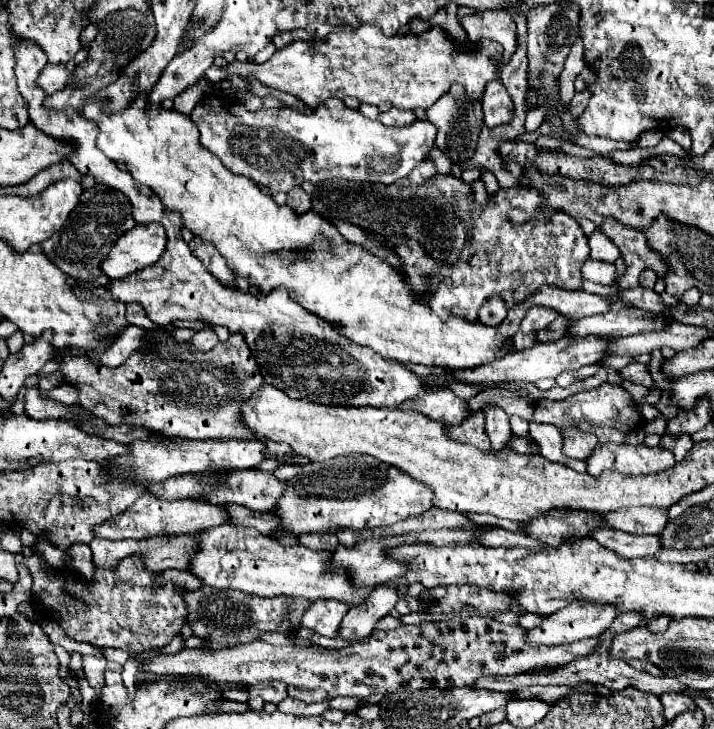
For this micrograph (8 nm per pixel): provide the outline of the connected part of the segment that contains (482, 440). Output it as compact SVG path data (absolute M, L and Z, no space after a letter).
M476 411L470 419L466 419L458 427L446 427L446 433L458 443L476 445L482 451L490 449L490 441L488 441L486 431L484 431L484 413L482 411Z

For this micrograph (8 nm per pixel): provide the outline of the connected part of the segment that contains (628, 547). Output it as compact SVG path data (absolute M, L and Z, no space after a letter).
M594 529L590 537L598 539L606 549L614 549L620 555L628 557L644 557L644 555L656 555L660 549L658 537L654 535L628 535L614 529Z

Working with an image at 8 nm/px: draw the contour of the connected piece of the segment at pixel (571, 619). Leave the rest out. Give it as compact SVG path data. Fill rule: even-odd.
M572 603L564 609L558 609L556 613L552 615L546 615L542 619L542 623L534 629L528 629L524 635L526 639L526 645L534 645L534 647L540 647L540 645L546 645L546 647L552 647L552 645L568 645L568 643L576 643L576 641L582 641L582 639L590 639L590 637L598 637L600 633L604 633L610 623L616 619L616 607L614 605L592 605L592 603Z

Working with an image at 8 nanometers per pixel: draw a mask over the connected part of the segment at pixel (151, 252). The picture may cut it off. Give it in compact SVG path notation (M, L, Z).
M136 225L134 229L130 229L130 233L124 233L118 243L114 243L114 249L110 249L106 261L102 261L102 271L112 281L124 279L134 271L156 263L164 253L164 245L166 231L162 225Z

